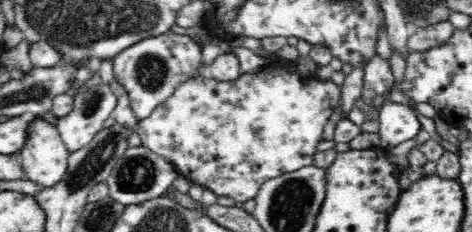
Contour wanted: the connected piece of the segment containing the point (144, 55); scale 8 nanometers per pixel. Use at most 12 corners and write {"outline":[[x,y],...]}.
{"outline":[[168,31],[113,59],[140,121],[195,76],[203,48]]}

